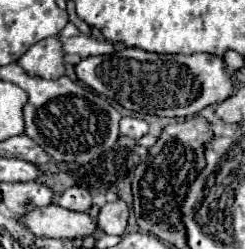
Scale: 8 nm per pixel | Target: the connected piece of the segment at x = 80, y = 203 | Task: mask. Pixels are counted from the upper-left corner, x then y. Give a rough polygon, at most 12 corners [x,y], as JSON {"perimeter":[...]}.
{"perimeter":[[69,188],[57,204],[73,212],[91,206],[91,194],[85,188]]}

